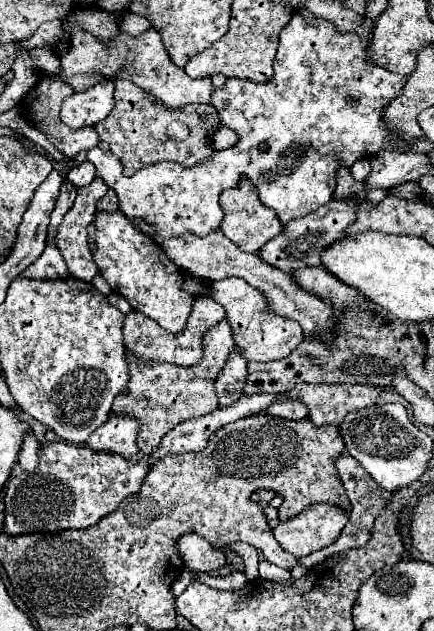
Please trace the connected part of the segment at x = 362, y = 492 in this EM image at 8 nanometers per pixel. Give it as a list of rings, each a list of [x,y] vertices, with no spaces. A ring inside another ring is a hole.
[[[343,453],[341,457],[337,457],[335,467],[337,467],[341,485],[345,487],[347,497],[349,497],[351,505],[355,507],[355,511],[353,511],[353,515],[349,517],[347,525],[343,527],[343,531],[341,531],[341,535],[339,535],[339,539],[337,539],[335,543],[331,543],[329,547],[321,549],[321,553],[311,553],[311,555],[307,555],[305,559],[299,559],[299,565],[305,567],[305,569],[311,569],[311,567],[323,563],[331,553],[339,553],[339,551],[345,551],[345,549],[351,549],[351,547],[363,547],[363,545],[369,541],[369,537],[371,537],[373,519],[381,513],[381,509],[385,509],[385,505],[387,505],[389,499],[391,499],[391,493],[385,491],[383,487],[379,487],[379,485],[373,481],[373,477],[361,467],[361,463],[357,463],[357,459],[353,459],[351,455]]]

